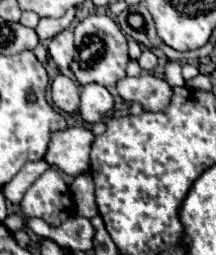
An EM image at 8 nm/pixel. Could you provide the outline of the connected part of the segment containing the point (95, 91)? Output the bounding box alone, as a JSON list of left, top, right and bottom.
[80,83,114,123]

